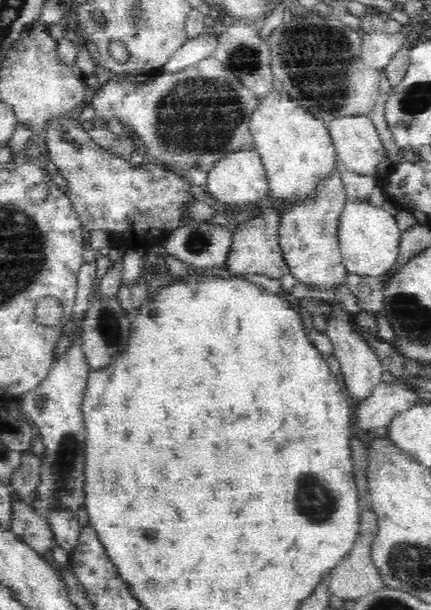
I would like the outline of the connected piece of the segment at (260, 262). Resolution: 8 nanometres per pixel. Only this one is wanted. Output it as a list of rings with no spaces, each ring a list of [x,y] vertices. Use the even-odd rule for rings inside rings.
[[[267,198],[262,201],[261,214],[237,224],[235,234],[229,254],[229,259],[224,267],[224,271],[231,274],[263,274],[265,276],[280,279],[290,273],[289,266],[285,261],[285,255],[280,247],[281,218],[282,213],[275,208],[277,203],[273,203]]]

